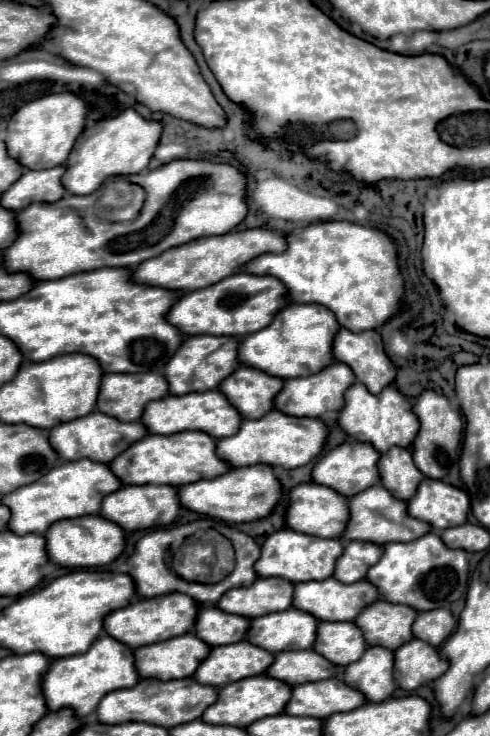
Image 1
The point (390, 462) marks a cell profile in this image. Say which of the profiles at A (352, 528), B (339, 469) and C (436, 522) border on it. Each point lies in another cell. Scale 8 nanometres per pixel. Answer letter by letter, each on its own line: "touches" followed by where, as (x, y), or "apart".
A: touches (390, 493)
B: touches (377, 468)
C: touches (415, 490)

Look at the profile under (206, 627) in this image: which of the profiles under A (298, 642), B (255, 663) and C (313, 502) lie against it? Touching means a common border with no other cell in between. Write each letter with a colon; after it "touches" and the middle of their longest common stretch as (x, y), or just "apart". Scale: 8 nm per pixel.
A: touches (247, 630)
B: touches (228, 644)
C: apart

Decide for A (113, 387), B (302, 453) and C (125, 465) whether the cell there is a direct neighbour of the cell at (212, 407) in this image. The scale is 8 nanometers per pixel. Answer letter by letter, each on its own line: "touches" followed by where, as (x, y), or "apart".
A: touches (149, 402)
B: touches (234, 433)
C: touches (184, 430)

